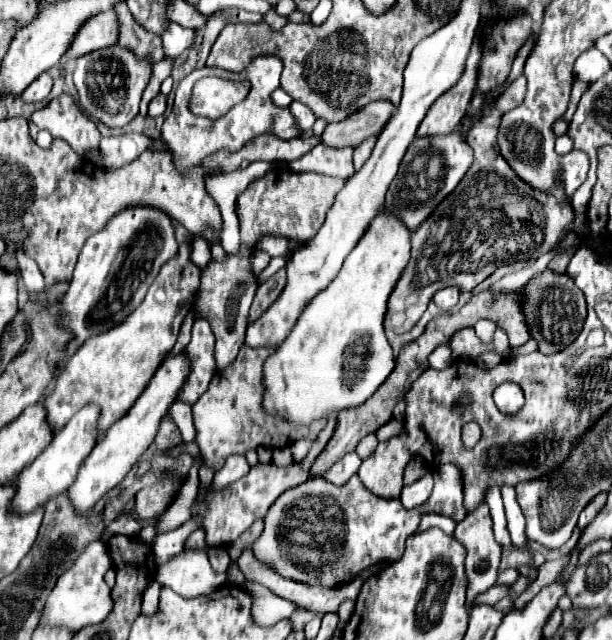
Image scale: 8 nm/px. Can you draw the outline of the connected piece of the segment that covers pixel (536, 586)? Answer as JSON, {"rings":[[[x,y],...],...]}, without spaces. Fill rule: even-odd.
{"rings":[[[559,558],[559,560],[553,560],[553,562],[545,562],[541,568],[539,568],[539,574],[535,578],[535,582],[515,600],[515,606],[523,606],[529,598],[533,598],[533,594],[537,594],[537,590],[541,590],[541,586],[549,584],[553,578],[557,578],[557,574],[561,572],[561,566],[567,562],[567,558]]]}

